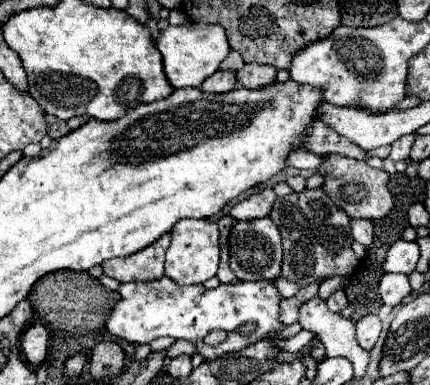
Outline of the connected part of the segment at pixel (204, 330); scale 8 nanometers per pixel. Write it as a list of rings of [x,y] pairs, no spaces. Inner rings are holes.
[[[162,276],[162,280],[150,282],[126,282],[118,286],[120,300],[114,304],[108,320],[106,330],[112,336],[128,340],[132,344],[150,344],[156,338],[170,336],[170,338],[184,338],[198,346],[198,354],[206,360],[216,360],[228,352],[236,352],[246,348],[266,334],[282,330],[284,324],[278,320],[280,312],[280,292],[274,288],[272,282],[240,282],[240,284],[220,284],[214,290],[204,288],[202,284],[196,286],[180,286],[172,278]],[[254,322],[256,330],[252,334],[240,334],[240,326]],[[212,330],[224,330],[226,340],[208,346],[204,336]]]

